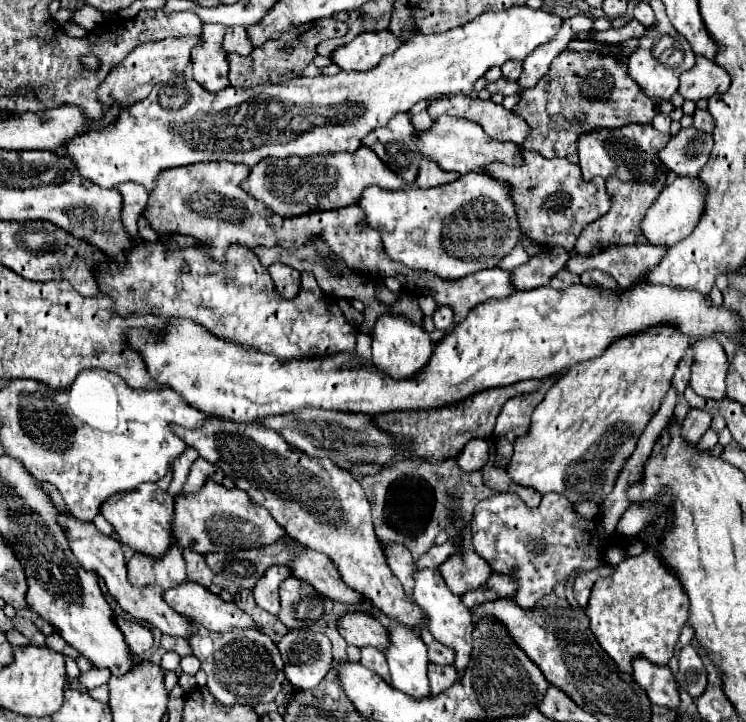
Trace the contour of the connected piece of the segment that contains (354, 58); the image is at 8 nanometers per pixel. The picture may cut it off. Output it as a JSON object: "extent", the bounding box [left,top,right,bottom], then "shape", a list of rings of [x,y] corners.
{"extent":[332,30,400,72],"shape":[[[390,30],[362,32],[350,44],[338,48],[332,54],[332,60],[342,70],[366,72],[378,66],[382,56],[392,54],[400,44],[400,38],[396,38],[396,34],[390,34]]]}

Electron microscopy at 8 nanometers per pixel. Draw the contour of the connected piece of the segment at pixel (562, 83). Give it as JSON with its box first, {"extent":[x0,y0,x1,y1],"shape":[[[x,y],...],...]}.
{"extent":[514,50,674,158],"shape":[[[564,50],[554,58],[548,74],[532,90],[520,92],[520,102],[514,112],[532,128],[530,136],[522,144],[524,150],[538,152],[544,158],[566,158],[576,152],[580,134],[628,124],[650,124],[656,116],[656,108],[658,114],[670,114],[674,110],[670,102],[648,98],[640,86],[628,78],[628,68],[622,58]]]}

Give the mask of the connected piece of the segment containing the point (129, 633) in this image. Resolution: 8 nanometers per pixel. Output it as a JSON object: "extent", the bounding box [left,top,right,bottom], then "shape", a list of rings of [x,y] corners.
{"extent":[114,616,154,656],"shape":[[[116,616],[114,622],[124,632],[124,638],[126,638],[134,656],[140,656],[142,652],[146,652],[152,646],[154,638],[152,638],[152,632],[150,632],[148,626],[140,624],[140,622],[134,622],[134,620],[128,620],[124,616]]]}

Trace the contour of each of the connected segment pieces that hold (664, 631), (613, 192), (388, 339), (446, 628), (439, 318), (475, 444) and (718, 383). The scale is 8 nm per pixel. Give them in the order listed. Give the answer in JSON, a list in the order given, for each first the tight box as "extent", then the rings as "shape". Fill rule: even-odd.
[{"extent":[586,548,688,674],"shape":[[[648,548],[640,556],[622,560],[612,576],[596,582],[586,614],[590,616],[590,628],[598,644],[616,666],[628,674],[632,670],[632,660],[638,656],[644,656],[658,666],[670,662],[688,618],[688,596],[684,594],[678,578],[674,578],[656,558],[656,552]]]},{"extent":[574,176,666,256],"shape":[[[660,176],[656,184],[644,184],[644,182],[620,182],[618,178],[608,178],[606,190],[610,194],[612,206],[602,218],[598,218],[596,222],[588,224],[582,230],[582,234],[576,242],[576,248],[574,248],[576,254],[578,256],[592,256],[596,252],[602,252],[602,250],[608,250],[614,246],[630,246],[630,244],[644,242],[642,232],[640,232],[640,220],[644,218],[646,210],[650,208],[654,198],[664,188],[664,180],[666,180],[666,176]]]},{"extent":[372,312,432,380],"shape":[[[392,312],[378,316],[372,330],[372,360],[376,366],[380,366],[380,370],[388,372],[396,380],[410,378],[420,370],[420,366],[428,362],[430,354],[432,354],[430,336],[410,318],[402,314],[392,314]]]},{"extent":[414,568,474,670],"shape":[[[424,568],[424,570],[416,570],[414,574],[414,600],[420,604],[420,608],[426,612],[428,620],[426,620],[426,628],[430,630],[430,634],[434,638],[438,638],[440,642],[448,644],[450,648],[456,650],[456,670],[464,670],[468,664],[470,664],[470,658],[472,658],[472,630],[474,630],[474,620],[472,620],[472,614],[470,610],[462,604],[460,596],[452,594],[446,586],[446,582],[440,578],[440,572],[438,570],[430,570],[430,568]]]},{"extent":[432,306,454,332],"shape":[[[438,306],[432,318],[434,318],[434,326],[444,332],[452,330],[452,326],[454,326],[454,314],[452,314],[452,308],[448,308],[448,306]]]},{"extent":[456,438,488,472],"shape":[[[474,438],[472,442],[468,442],[468,446],[464,446],[464,452],[456,456],[456,462],[464,472],[480,470],[486,464],[486,460],[488,460],[488,442],[482,438]]]},{"extent":[690,338,730,400],"shape":[[[702,338],[694,344],[694,366],[690,386],[704,399],[720,400],[726,396],[726,376],[730,362],[716,338]]]}]

